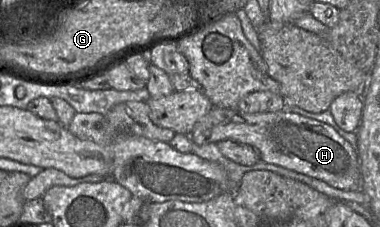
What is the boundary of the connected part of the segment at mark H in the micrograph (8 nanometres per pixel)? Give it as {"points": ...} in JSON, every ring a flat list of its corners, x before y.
{"points":[[213,107,193,127,190,139,197,145,218,143,231,140,253,147,258,151,260,160,319,179,340,190,361,190,361,173,355,148,345,140,333,127,315,119,301,116,285,110,266,113,244,113,238,109]]}

